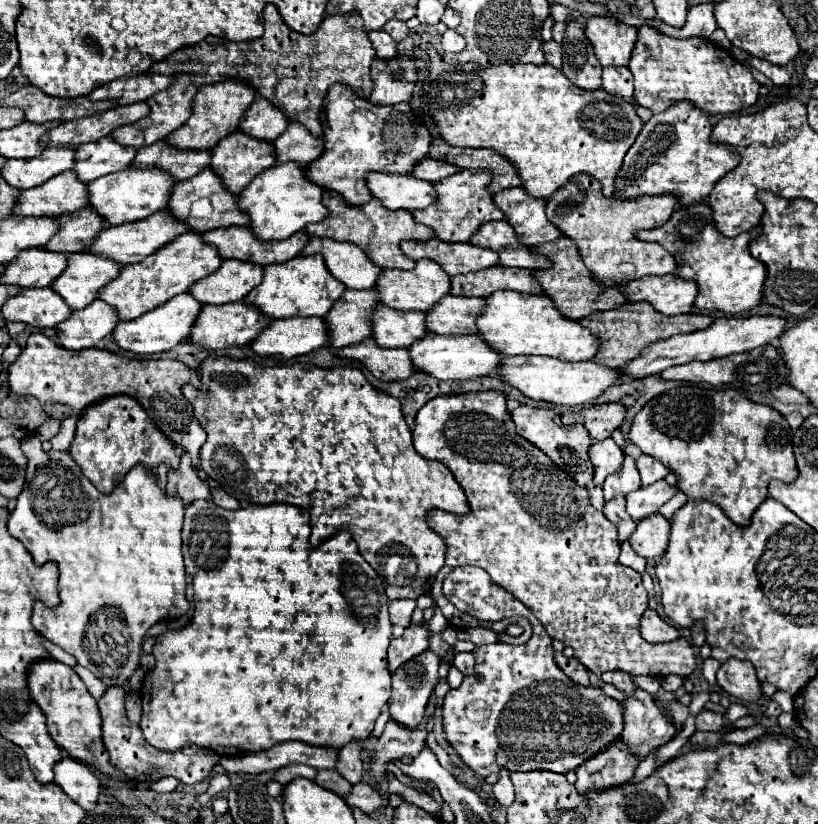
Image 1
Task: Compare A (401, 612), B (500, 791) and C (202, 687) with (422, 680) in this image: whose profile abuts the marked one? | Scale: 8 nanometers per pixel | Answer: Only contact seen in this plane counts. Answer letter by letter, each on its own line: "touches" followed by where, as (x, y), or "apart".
A: apart
B: apart
C: touches (390, 688)

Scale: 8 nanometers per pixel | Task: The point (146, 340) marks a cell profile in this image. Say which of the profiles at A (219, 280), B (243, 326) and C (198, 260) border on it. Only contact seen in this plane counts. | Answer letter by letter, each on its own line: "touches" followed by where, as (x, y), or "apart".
A: touches (195, 298)
B: touches (193, 323)
C: touches (154, 309)

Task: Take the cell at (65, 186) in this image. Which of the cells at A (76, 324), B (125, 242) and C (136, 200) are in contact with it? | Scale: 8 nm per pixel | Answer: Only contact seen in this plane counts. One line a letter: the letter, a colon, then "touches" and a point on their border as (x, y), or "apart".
A: apart
B: apart
C: touches (87, 195)

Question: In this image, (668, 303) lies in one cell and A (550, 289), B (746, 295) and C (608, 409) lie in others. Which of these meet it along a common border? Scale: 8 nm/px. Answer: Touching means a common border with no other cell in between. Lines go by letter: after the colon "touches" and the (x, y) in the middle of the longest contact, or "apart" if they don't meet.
A: touches (624, 294)
B: touches (693, 282)
C: apart

